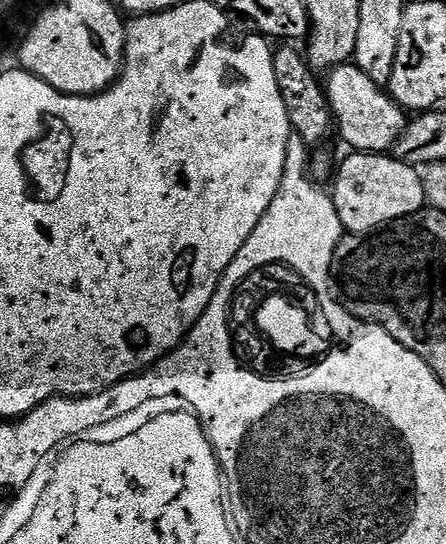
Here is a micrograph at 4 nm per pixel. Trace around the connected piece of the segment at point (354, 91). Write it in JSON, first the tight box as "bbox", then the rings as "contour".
{"bbox":[326,61,406,153],"contour":[[[349,61],[341,67],[331,68],[326,79],[326,90],[328,92],[328,103],[332,106],[332,117],[335,130],[340,130],[340,135],[352,146],[351,150],[356,153],[388,153],[393,150],[396,142],[402,137],[406,126],[406,112],[403,107],[392,99],[385,88],[378,86],[362,69],[358,69],[355,62]]]}

